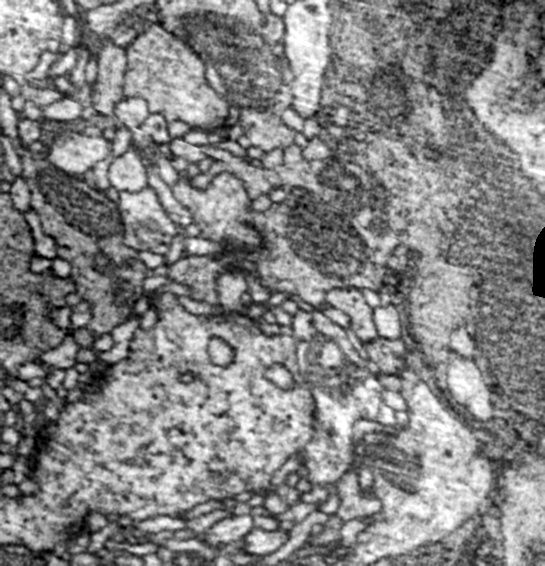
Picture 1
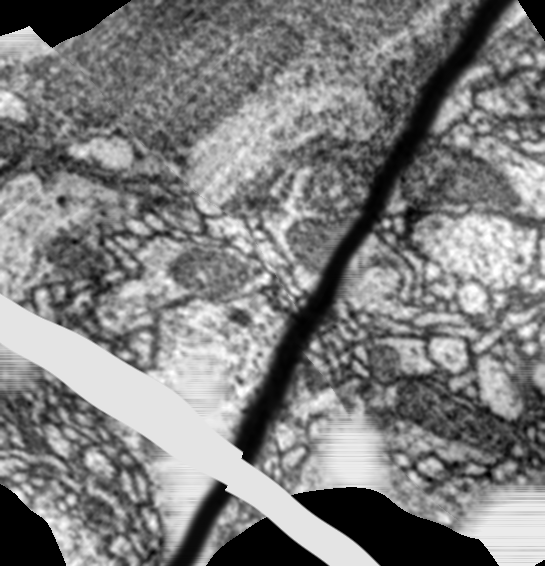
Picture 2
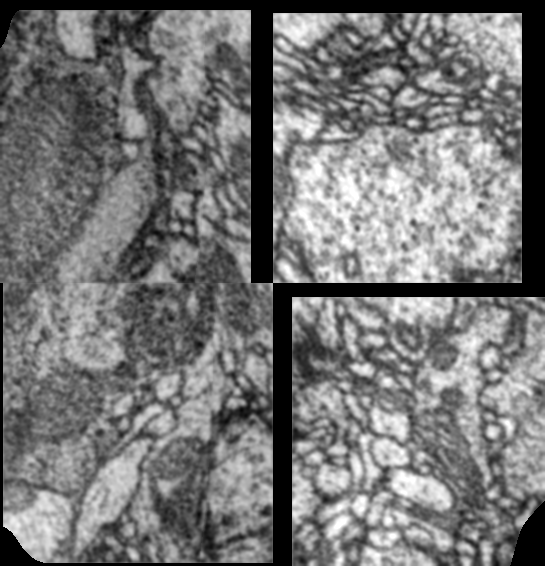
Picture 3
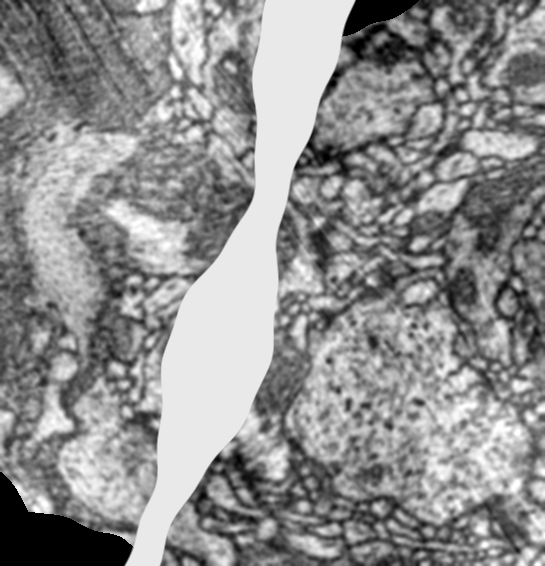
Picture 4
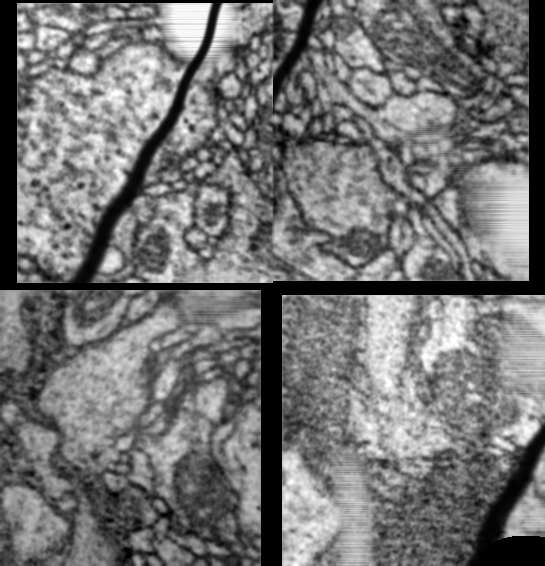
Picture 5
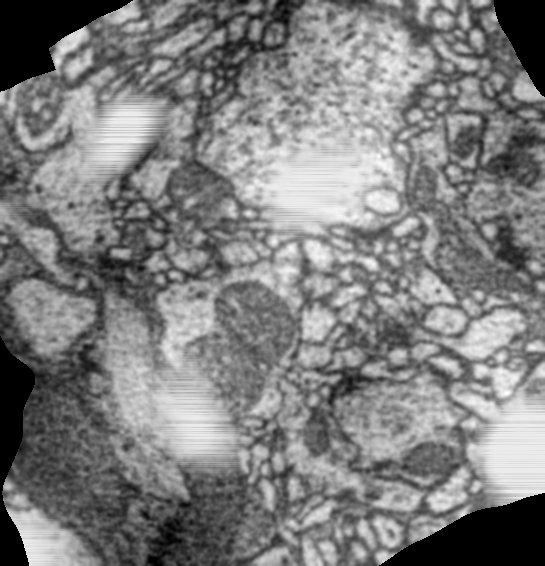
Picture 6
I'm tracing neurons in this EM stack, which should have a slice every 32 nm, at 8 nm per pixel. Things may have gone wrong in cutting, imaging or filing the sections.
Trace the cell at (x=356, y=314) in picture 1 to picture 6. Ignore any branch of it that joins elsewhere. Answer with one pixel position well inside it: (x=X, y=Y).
(x=192, y=261)

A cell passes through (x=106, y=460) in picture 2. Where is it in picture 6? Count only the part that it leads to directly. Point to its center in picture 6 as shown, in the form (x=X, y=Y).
(x=236, y=28)

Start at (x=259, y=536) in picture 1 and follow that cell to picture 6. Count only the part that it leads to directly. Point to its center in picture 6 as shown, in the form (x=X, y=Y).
(x=180, y=41)

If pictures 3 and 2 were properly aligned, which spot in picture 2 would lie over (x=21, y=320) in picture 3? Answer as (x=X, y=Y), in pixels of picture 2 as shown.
(x=328, y=28)

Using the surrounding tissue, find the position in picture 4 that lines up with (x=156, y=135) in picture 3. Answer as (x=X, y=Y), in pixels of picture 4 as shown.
(x=91, y=360)

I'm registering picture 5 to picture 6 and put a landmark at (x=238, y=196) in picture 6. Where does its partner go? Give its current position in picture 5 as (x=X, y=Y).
(x=237, y=514)

